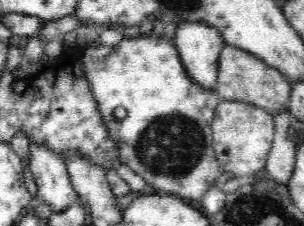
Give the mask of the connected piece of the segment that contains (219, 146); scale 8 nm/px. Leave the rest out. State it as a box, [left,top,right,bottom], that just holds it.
[212,99,274,177]

